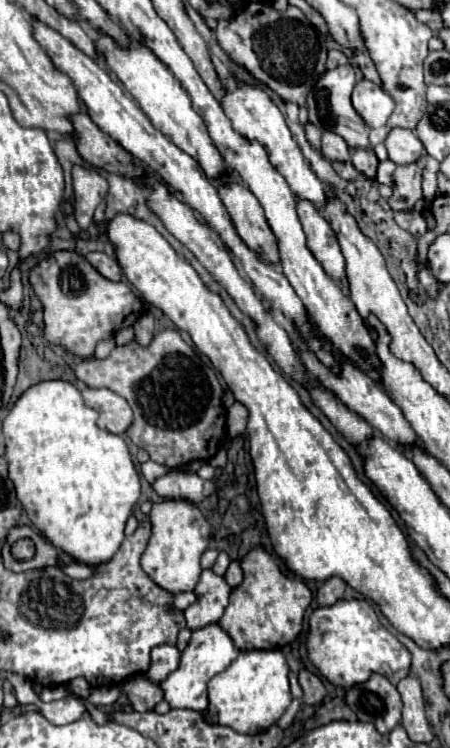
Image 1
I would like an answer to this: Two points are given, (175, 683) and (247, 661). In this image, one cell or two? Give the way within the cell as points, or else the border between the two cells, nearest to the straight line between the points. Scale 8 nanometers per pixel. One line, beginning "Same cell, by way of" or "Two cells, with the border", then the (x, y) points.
Two cells, with the border (205, 713), (205, 710), (208, 707), (208, 682), (215, 675), (217, 675), (217, 673), (225, 671), (225, 669), (239, 656), (240, 651)

